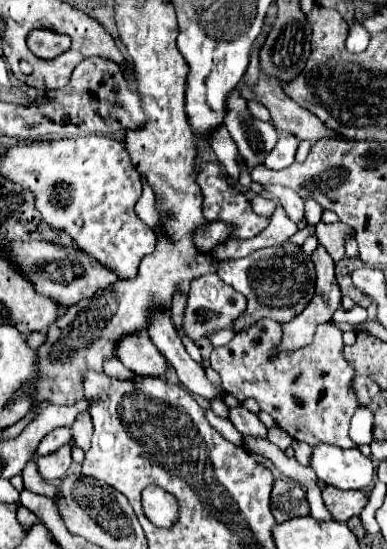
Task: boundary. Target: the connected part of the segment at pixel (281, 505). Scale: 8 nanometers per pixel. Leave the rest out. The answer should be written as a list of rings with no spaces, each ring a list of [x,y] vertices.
[[[279,479],[271,491],[271,511],[277,523],[285,523],[293,517],[309,515],[309,503],[305,499],[305,489],[289,479]]]

